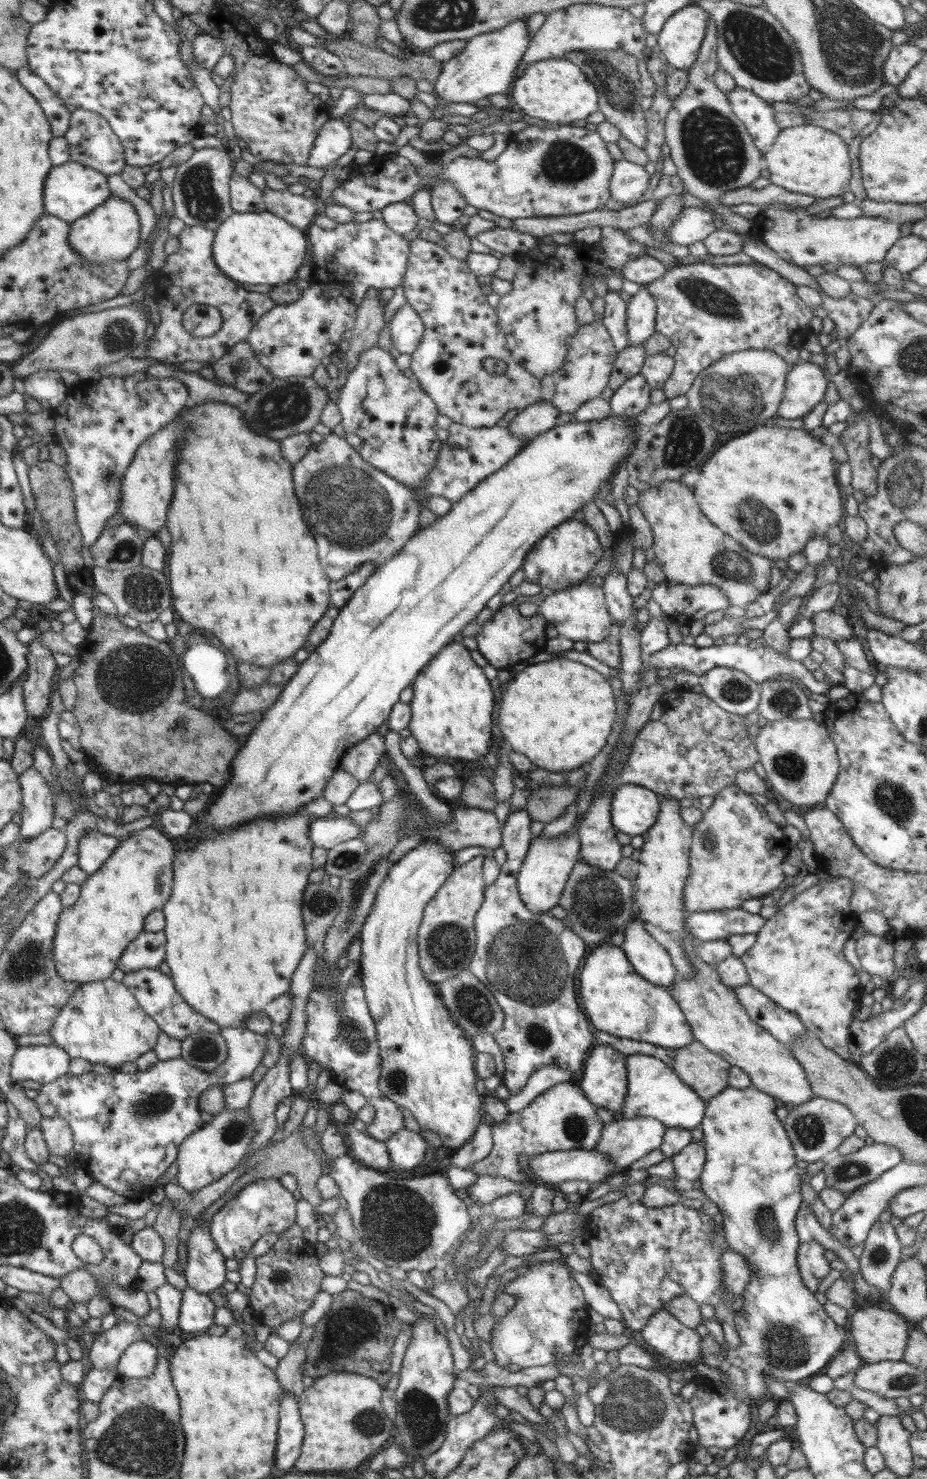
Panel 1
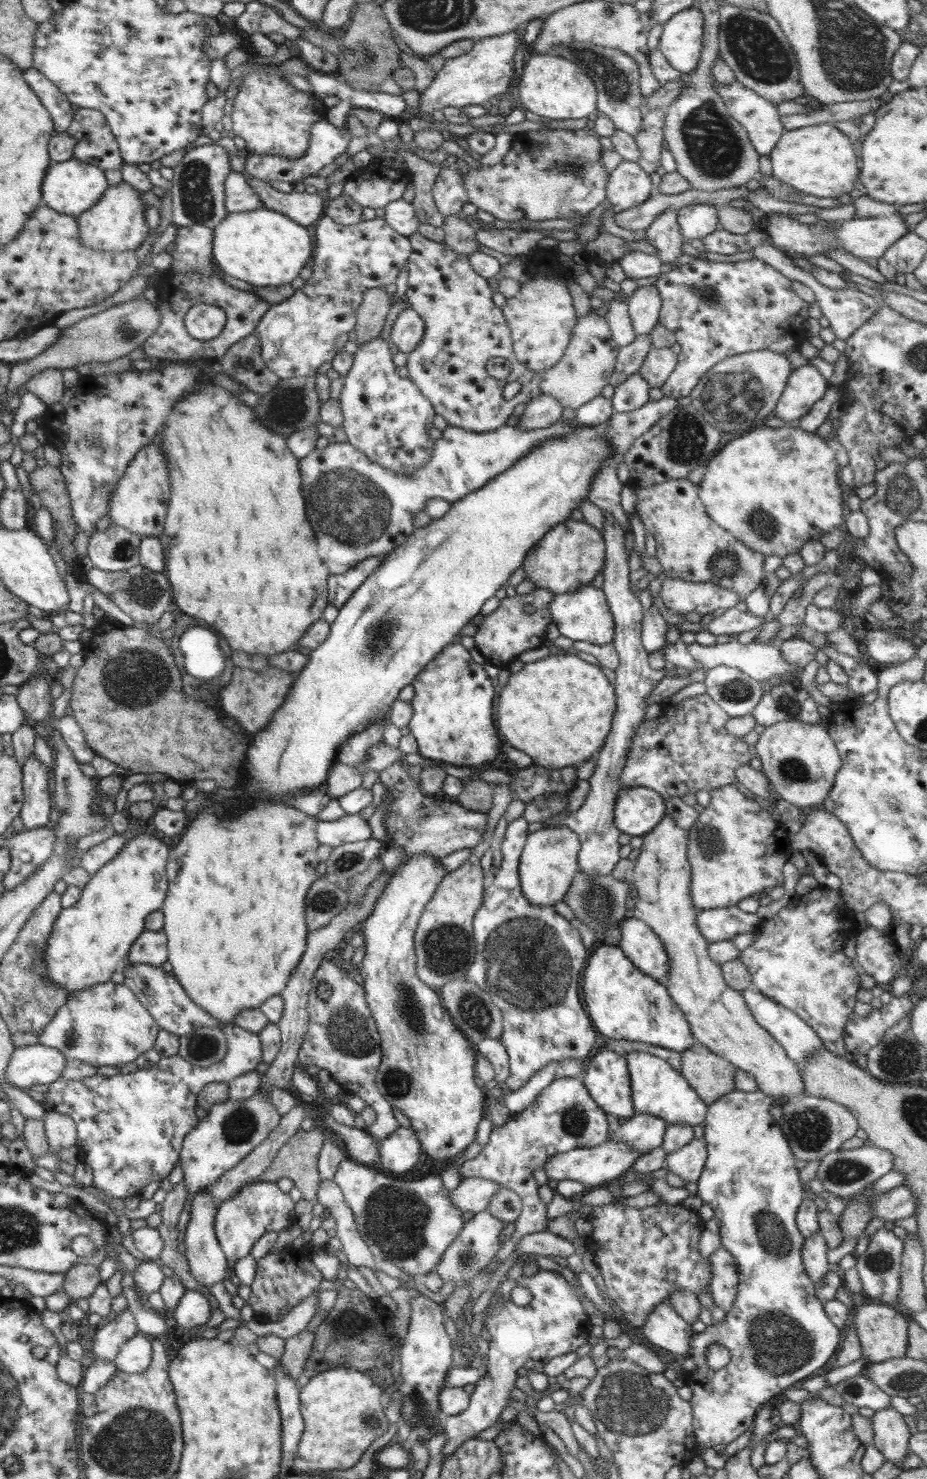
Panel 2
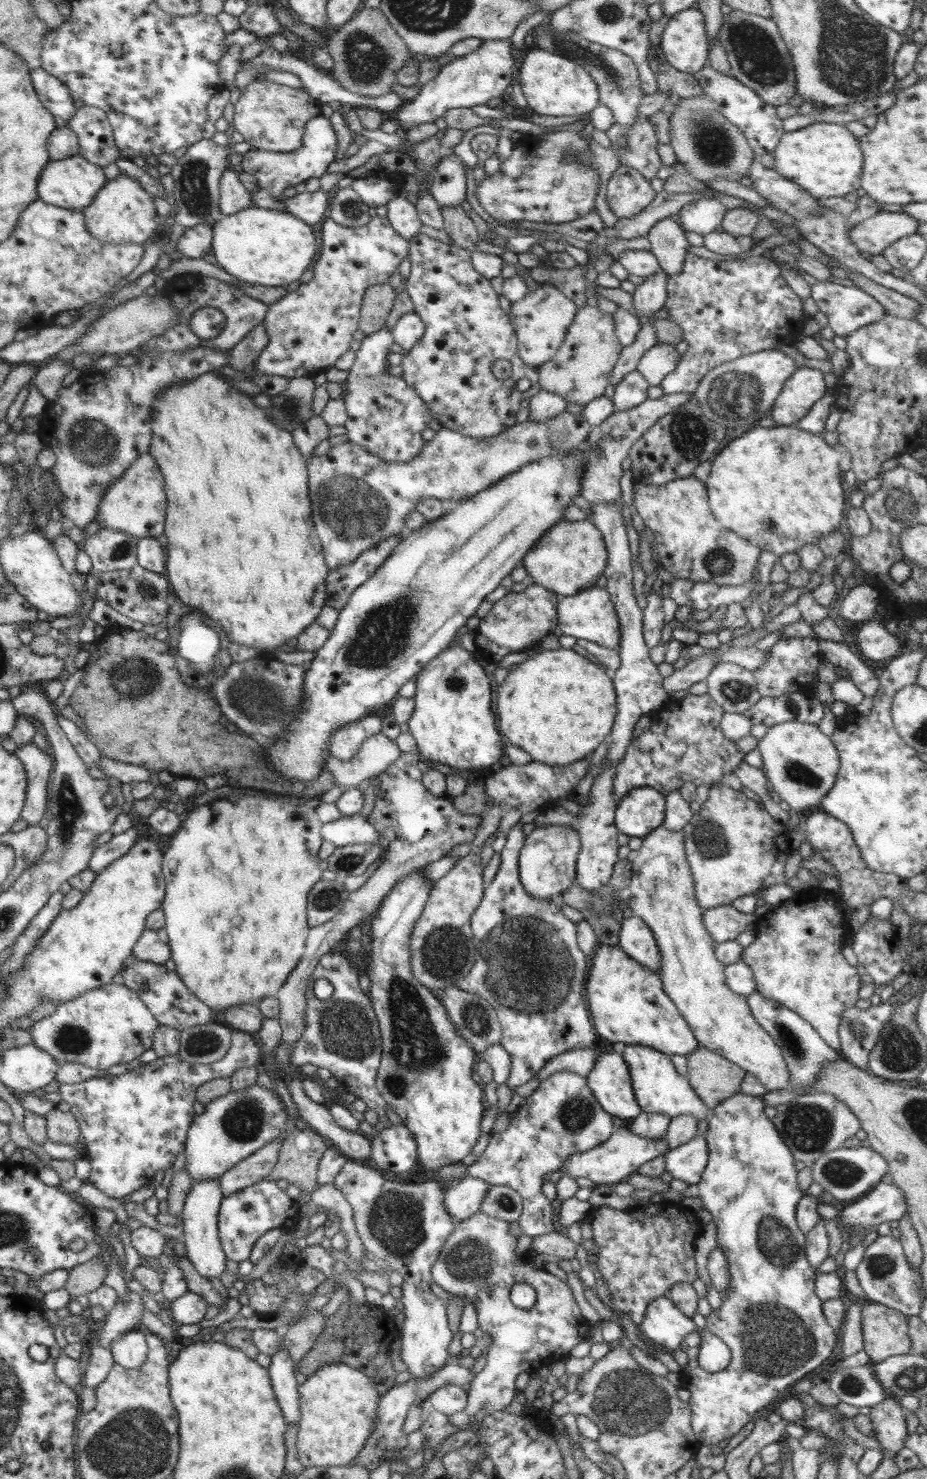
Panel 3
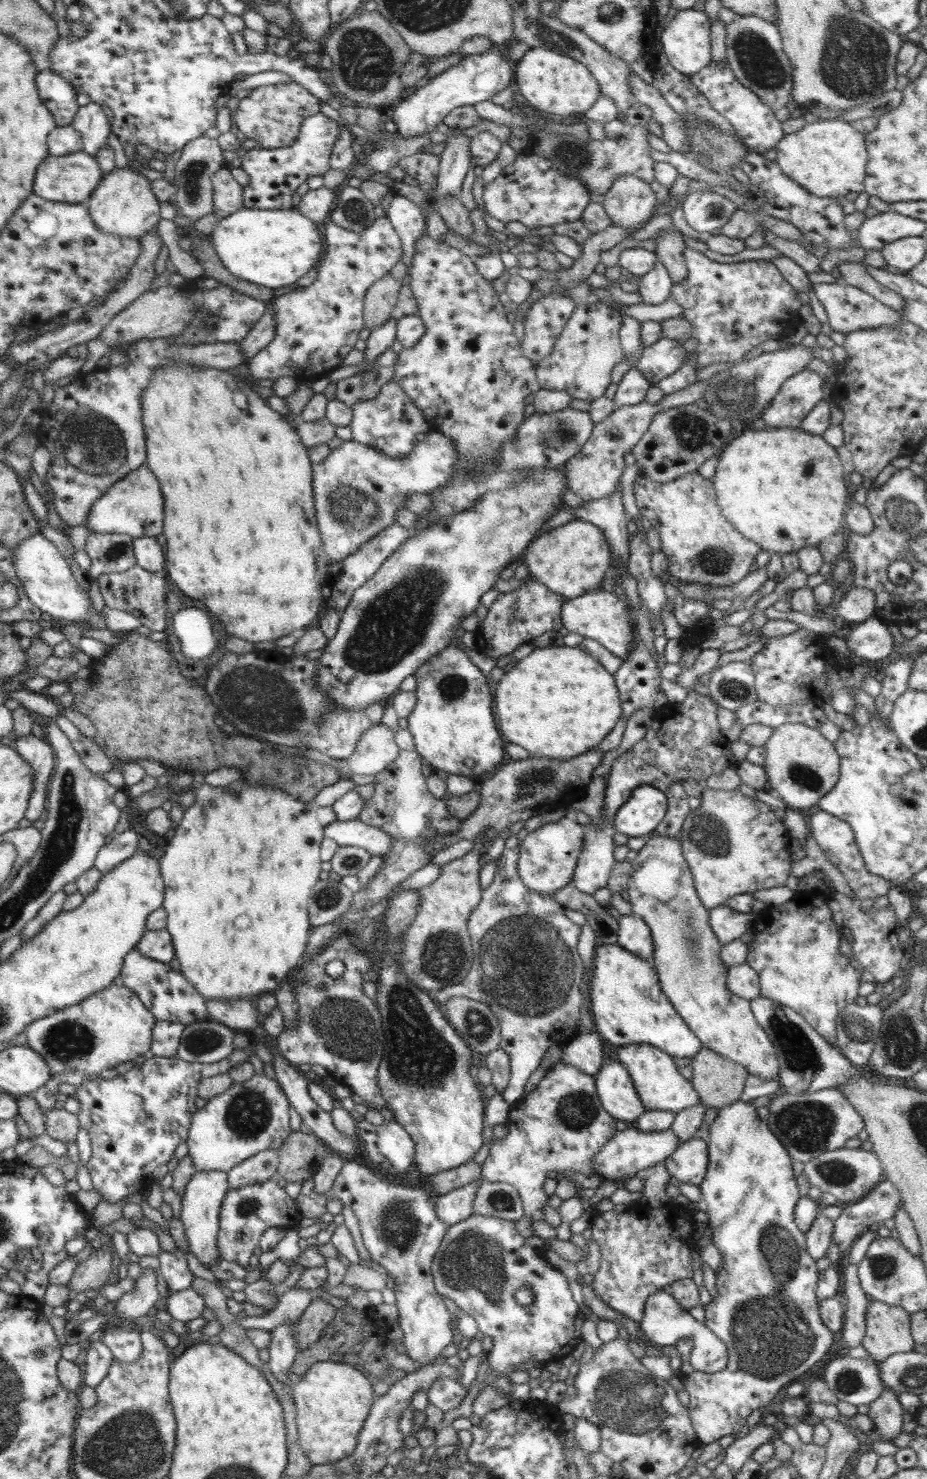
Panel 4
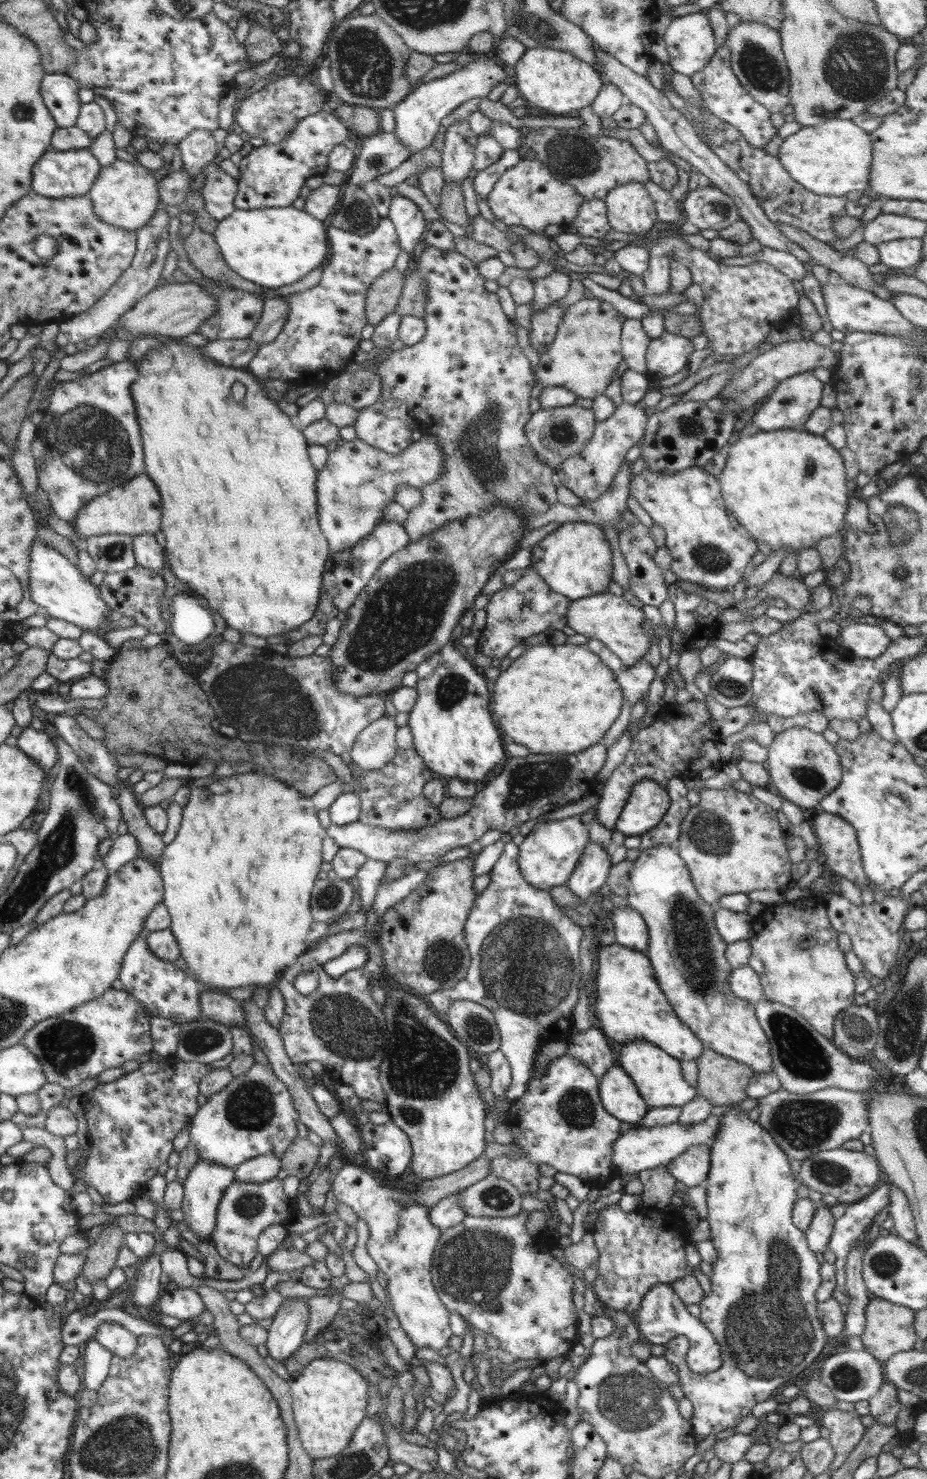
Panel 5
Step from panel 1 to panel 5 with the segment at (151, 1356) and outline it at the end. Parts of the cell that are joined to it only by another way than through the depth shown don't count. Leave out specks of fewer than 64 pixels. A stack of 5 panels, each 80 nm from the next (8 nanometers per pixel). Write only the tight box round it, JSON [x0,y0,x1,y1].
[92,1322,138,1358]

